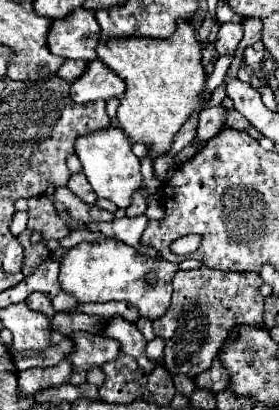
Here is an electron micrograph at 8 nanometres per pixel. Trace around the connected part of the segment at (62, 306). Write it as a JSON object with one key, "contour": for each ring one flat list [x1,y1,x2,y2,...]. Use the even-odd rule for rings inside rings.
{"contour":[[60,291,59,295,52,300,52,307,56,312,69,311,79,305,79,303,81,302,77,301,72,295]]}

